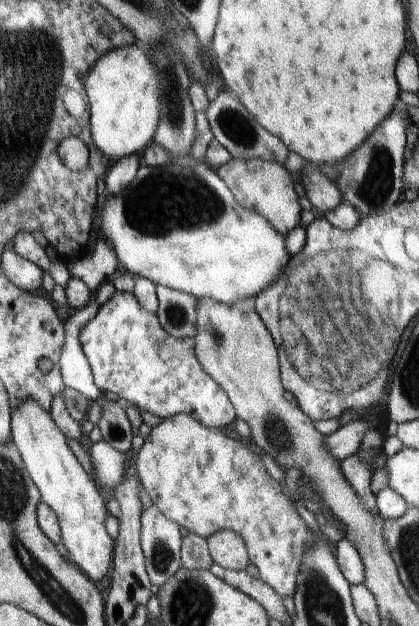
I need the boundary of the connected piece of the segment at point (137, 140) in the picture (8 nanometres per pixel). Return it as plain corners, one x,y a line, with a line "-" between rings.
130,44
130,46
118,47
96,60
88,78
84,80
87,92
87,104
90,110
90,132
96,148
108,156
108,159
115,163
119,158
143,152
153,141
154,133
160,122
160,74
154,66
154,60
148,52
148,48
141,44

